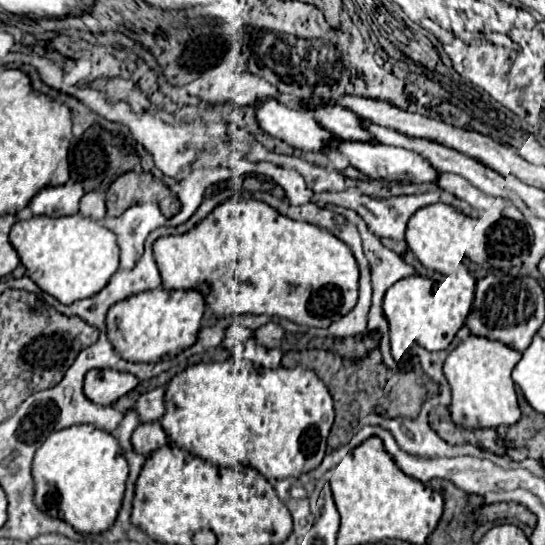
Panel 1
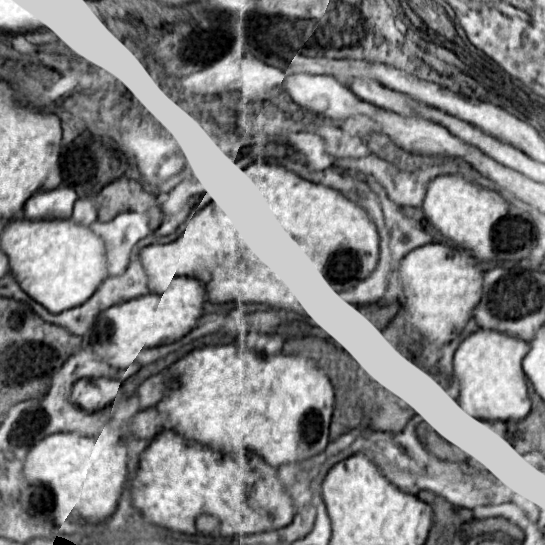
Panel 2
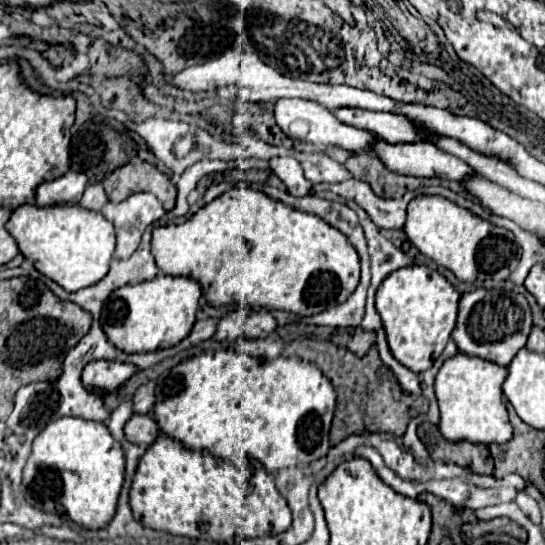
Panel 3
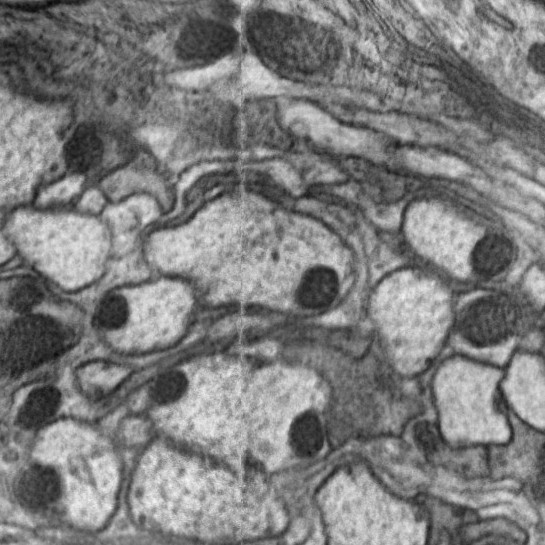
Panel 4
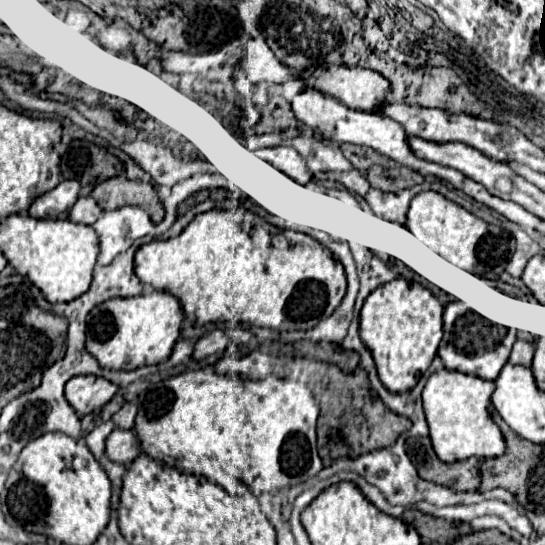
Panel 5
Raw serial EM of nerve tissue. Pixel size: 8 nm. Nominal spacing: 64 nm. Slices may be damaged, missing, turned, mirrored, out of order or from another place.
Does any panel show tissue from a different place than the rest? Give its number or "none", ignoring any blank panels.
none

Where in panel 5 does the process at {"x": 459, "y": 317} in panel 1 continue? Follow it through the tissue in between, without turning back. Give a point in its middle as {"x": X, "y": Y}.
{"x": 402, "y": 323}

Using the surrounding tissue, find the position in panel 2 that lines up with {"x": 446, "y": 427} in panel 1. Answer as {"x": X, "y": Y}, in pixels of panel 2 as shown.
{"x": 436, "y": 440}

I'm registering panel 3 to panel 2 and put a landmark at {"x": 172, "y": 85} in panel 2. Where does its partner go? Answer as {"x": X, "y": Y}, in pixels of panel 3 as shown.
{"x": 172, "y": 81}

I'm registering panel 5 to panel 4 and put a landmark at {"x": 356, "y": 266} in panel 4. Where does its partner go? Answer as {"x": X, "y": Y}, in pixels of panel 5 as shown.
{"x": 349, "y": 278}

